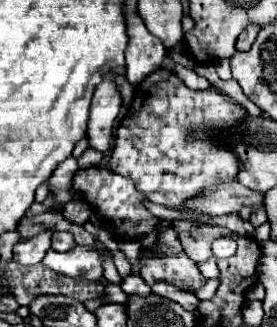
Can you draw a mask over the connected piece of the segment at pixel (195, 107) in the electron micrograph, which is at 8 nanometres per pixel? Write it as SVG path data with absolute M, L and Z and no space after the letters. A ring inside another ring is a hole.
M159 69L137 85L131 111L115 131L109 167L117 175L133 179L135 189L149 201L179 209L183 199L203 193L209 185L237 181L235 155L211 141L209 131L233 125L243 115L247 115L245 109L223 93L191 91L175 73ZM185 129L191 129L189 137L183 135Z

